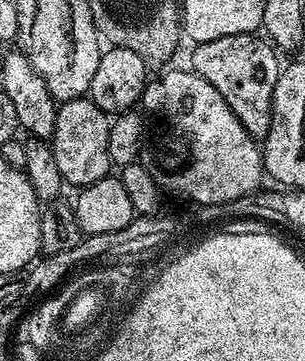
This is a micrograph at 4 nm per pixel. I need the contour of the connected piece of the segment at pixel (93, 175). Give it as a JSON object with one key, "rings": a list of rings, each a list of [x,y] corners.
{"rings":[[[88,97],[65,100],[58,107],[52,146],[56,157],[56,169],[60,169],[63,180],[74,189],[92,185],[111,174],[112,164],[108,157],[108,133],[111,116],[101,111]]]}

